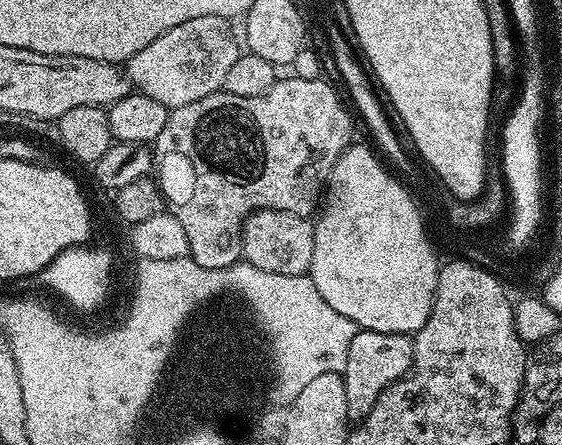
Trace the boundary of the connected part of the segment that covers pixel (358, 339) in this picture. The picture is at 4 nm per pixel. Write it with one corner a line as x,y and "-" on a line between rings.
356,329
353,340
349,340
349,352
345,352
345,368
341,371
348,416
352,423
362,422
384,388
392,386
398,378
404,378
410,372
414,347
415,340
410,334

